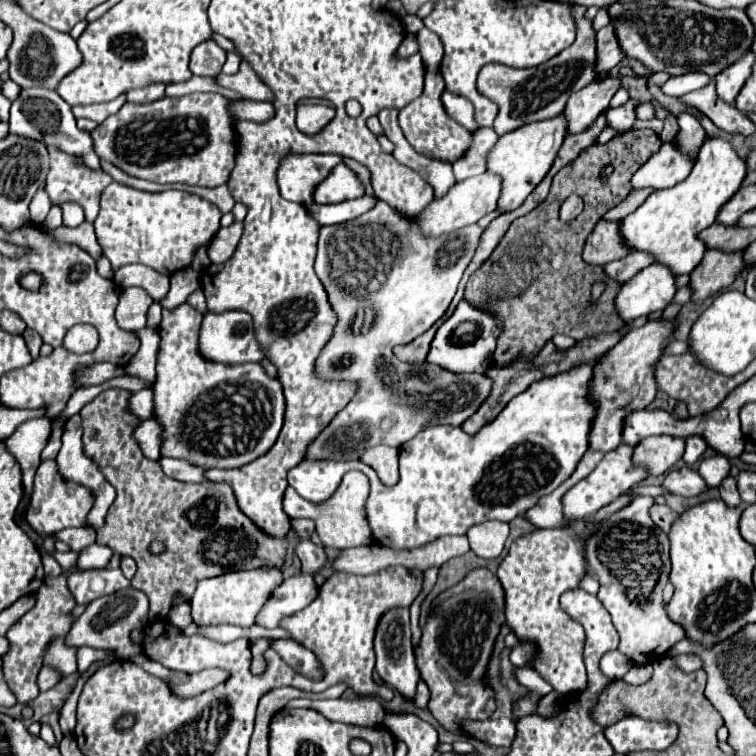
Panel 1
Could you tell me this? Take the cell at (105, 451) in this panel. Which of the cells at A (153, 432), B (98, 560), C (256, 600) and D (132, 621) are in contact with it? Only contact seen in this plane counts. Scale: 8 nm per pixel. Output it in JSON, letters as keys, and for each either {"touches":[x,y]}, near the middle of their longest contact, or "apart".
{"A":{"touches":[139,446]},"B":{"touches":[105,545]},"C":{"touches":[231,571]},"D":{"touches":[146,598]}}

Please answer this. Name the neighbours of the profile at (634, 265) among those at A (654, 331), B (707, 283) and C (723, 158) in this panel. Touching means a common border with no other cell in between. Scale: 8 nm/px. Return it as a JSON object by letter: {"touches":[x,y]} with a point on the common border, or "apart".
{"A":"apart","B":"apart","C":{"touches":[645,253]}}

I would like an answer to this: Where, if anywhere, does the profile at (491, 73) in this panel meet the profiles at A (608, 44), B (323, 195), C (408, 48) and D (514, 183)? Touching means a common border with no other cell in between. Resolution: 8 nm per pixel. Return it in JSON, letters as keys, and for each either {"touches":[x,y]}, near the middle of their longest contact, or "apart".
{"A":{"touches":[595,54]},"B":"apart","C":"apart","D":{"touches":[529,123]}}

